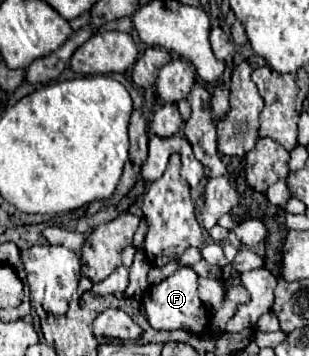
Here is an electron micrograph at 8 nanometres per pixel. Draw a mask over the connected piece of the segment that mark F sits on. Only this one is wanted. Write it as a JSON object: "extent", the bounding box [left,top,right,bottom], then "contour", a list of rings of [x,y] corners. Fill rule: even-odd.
{"extent":[143,268,209,336],"contour":[[[179,268],[159,286],[157,284],[149,286],[147,292],[143,294],[143,306],[149,324],[157,330],[187,330],[199,336],[209,328],[209,314],[197,296],[197,274],[193,268]]]}

